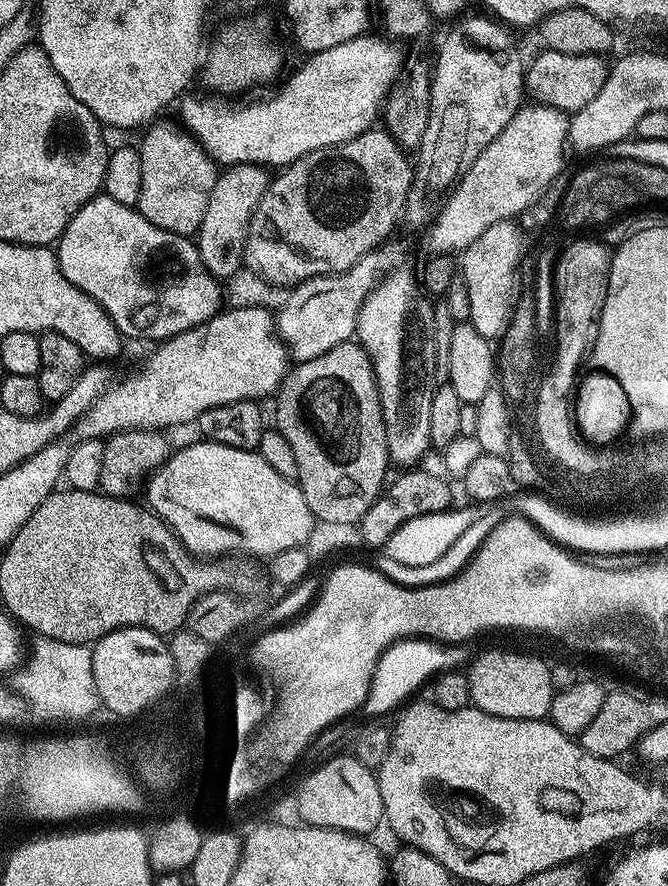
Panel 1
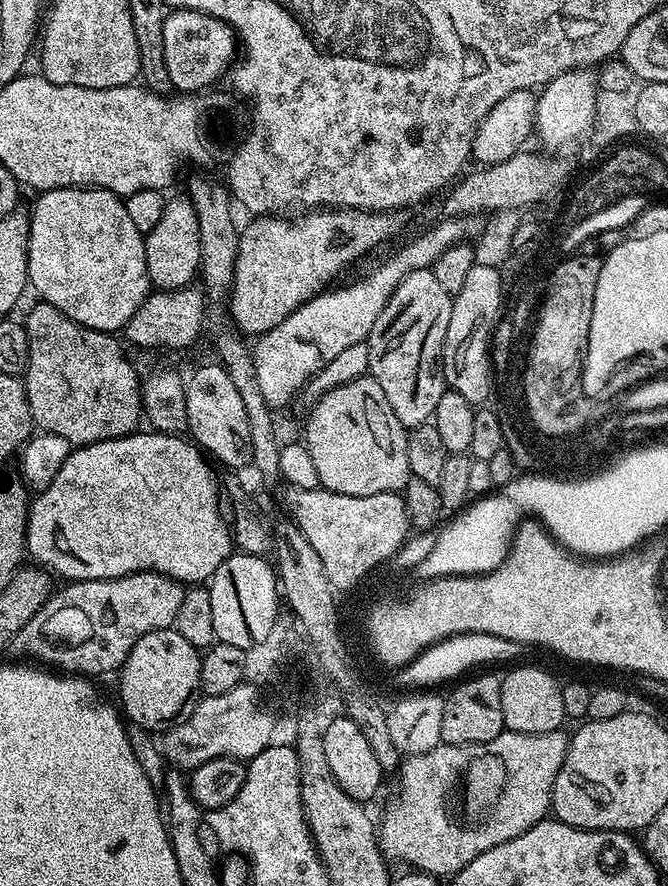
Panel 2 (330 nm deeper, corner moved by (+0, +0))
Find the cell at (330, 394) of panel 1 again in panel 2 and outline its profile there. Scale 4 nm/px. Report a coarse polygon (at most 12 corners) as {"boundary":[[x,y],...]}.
{"boundary":[[371,374],[311,405],[329,492],[403,493],[408,433]]}

